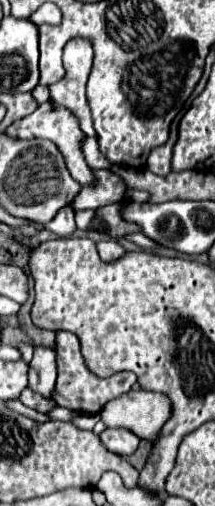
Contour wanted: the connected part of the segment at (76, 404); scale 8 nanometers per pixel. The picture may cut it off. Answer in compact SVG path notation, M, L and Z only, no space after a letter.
M57 332L57 348L55 350L57 350L59 376L57 376L57 384L55 384L55 390L53 390L51 396L63 408L79 410L81 414L99 414L109 400L119 398L121 394L129 392L133 388L133 384L137 382L137 376L133 372L115 374L115 376L105 378L105 380L91 374L87 370L87 366L83 364L83 356L79 352L79 340L71 332Z

